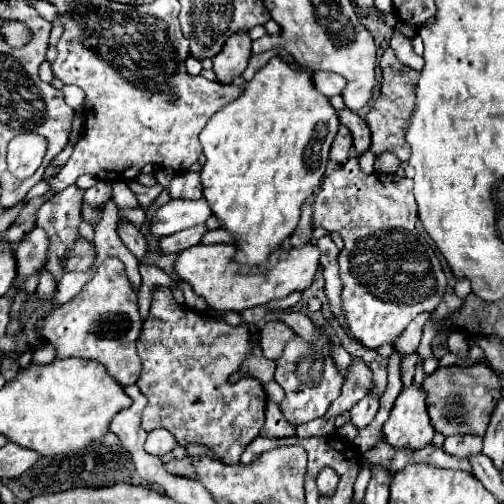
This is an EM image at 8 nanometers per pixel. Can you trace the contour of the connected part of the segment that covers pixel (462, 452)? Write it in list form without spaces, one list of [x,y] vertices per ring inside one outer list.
[[[475,435],[447,437],[445,443],[443,443],[443,451],[453,455],[453,457],[459,457],[459,459],[467,459],[471,455],[481,453],[481,447],[483,447],[483,441],[479,437],[475,437]]]

